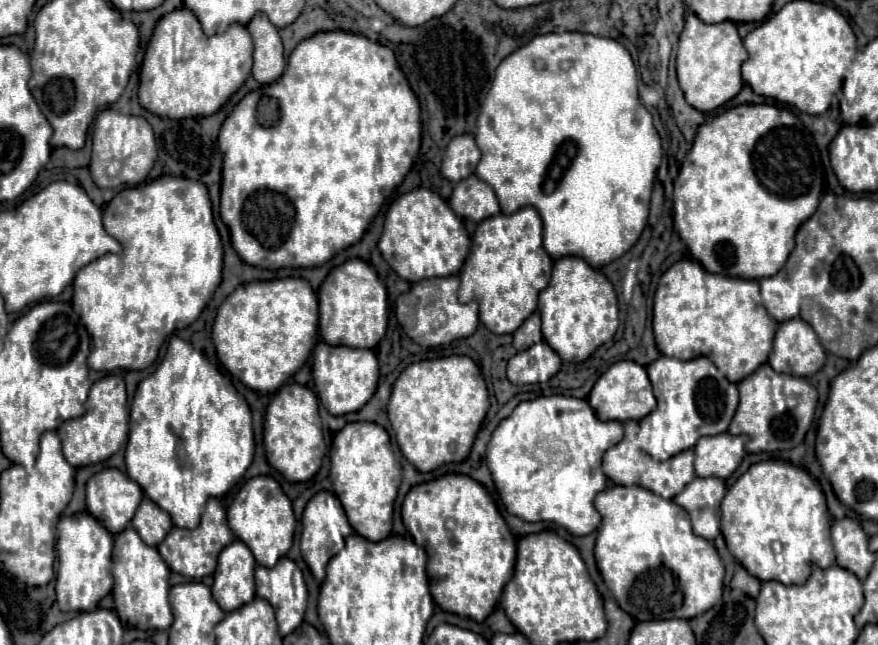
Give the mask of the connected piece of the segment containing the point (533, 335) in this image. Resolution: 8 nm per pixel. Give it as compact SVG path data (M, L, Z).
M534 313L530 319L524 321L524 325L514 333L514 347L516 351L528 349L530 345L542 341L542 333L540 333L540 315Z

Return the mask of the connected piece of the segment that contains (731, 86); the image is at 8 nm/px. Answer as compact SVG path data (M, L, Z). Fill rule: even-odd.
M694 13L686 17L686 27L680 33L678 55L676 55L676 71L678 83L684 91L686 101L702 111L714 111L716 107L724 105L726 101L734 99L742 89L742 75L740 65L748 59L748 53L742 45L742 39L736 31L732 21L722 21L716 25L708 25L700 21Z

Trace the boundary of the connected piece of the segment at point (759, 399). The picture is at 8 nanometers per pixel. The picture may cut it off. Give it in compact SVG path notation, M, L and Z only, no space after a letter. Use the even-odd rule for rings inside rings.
M762 365L758 371L748 375L738 383L740 405L730 423L730 433L748 435L748 453L762 451L788 451L804 441L806 431L812 425L814 411L818 405L818 391L804 377L790 377L784 373L774 373L770 365ZM806 423L806 425L804 425Z

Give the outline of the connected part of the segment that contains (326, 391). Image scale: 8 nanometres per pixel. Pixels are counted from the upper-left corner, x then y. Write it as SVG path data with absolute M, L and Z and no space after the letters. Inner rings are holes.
M318 343L312 353L312 375L318 391L320 403L332 415L346 415L362 409L376 391L378 385L378 359L370 349L350 349L332 347L328 343Z

